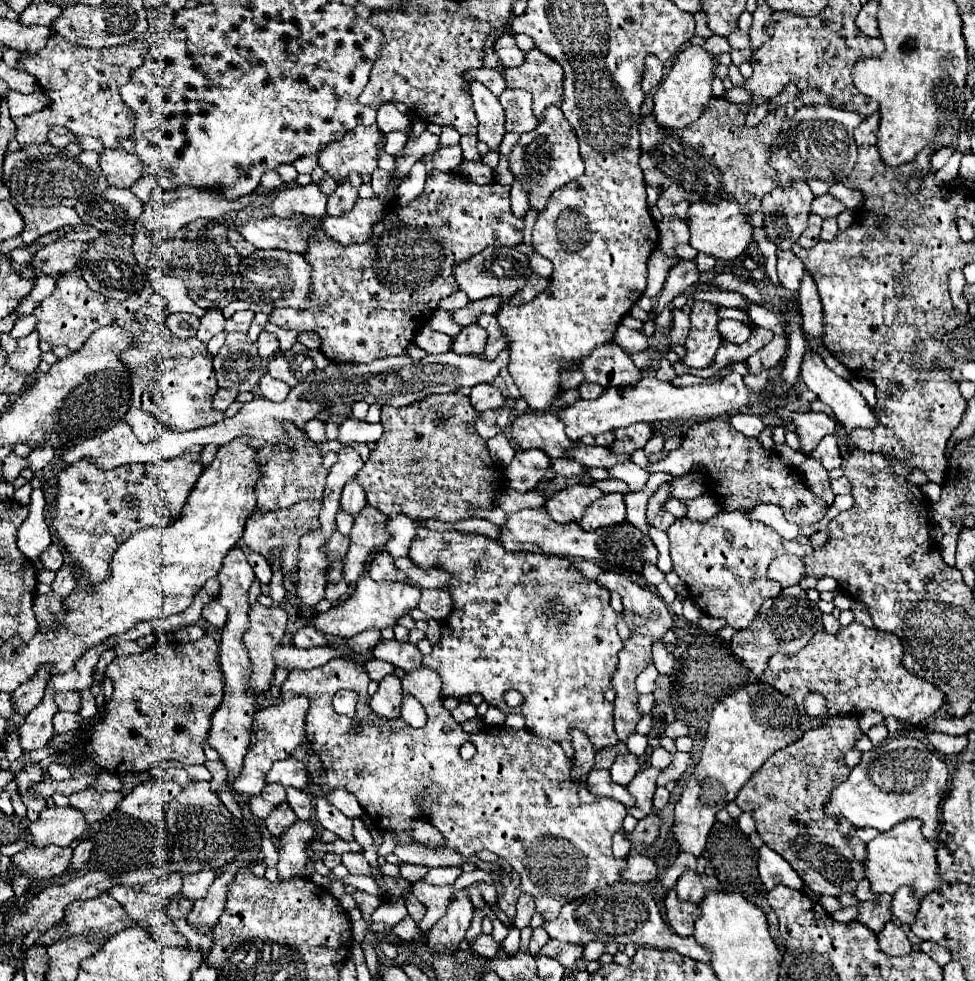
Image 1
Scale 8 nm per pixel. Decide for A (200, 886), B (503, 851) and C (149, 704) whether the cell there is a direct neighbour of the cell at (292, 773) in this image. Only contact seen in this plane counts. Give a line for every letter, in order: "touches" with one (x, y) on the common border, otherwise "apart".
A: apart
B: touches (304, 767)
C: apart

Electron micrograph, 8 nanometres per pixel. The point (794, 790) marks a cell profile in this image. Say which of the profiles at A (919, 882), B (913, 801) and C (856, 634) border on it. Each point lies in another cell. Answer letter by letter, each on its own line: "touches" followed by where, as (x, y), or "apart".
A: touches (862, 860)
B: touches (838, 815)
C: touches (843, 714)

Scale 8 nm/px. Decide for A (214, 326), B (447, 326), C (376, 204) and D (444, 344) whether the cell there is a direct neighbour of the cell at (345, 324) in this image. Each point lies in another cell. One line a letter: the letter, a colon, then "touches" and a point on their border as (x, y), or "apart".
A: apart
B: touches (431, 314)
C: touches (362, 242)
D: touches (416, 330)

